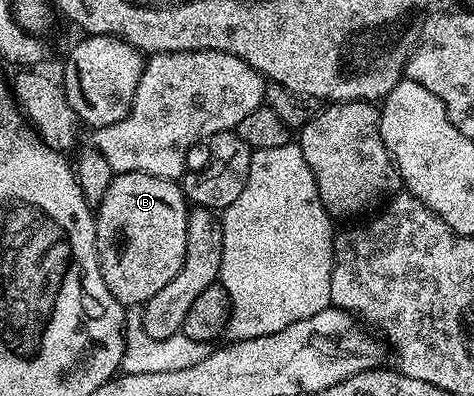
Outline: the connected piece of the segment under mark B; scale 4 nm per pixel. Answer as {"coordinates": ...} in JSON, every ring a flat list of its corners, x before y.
{"coordinates":[[120,173,114,176,104,199,96,207,94,226,102,278,104,283,108,283,108,291,112,291,123,307,145,306,156,291,164,291,164,287,176,279,186,262,187,212,186,194,177,180,147,173]]}

